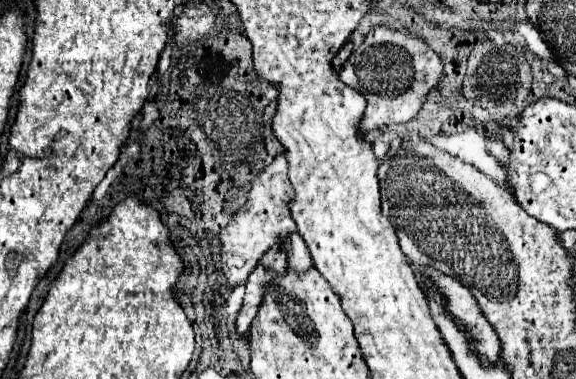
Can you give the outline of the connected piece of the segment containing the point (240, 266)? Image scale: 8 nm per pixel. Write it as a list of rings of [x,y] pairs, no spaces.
[[[277,155],[275,161],[267,165],[253,181],[247,205],[233,217],[229,227],[221,231],[221,243],[223,243],[221,261],[229,285],[245,281],[249,273],[257,267],[265,251],[269,251],[273,245],[281,243],[285,237],[297,231],[297,225],[291,217],[291,201],[293,201],[293,185],[287,175],[287,161],[285,155]]]

